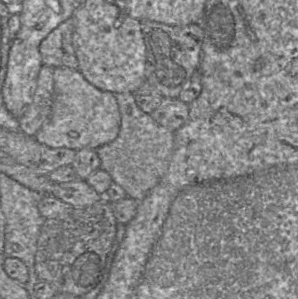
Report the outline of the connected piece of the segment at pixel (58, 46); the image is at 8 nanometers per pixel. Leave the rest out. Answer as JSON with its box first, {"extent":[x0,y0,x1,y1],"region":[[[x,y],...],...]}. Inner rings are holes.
{"extent":[39,18,79,69],"region":[[[74,18],[62,22],[41,42],[39,51],[42,63],[50,67],[79,69],[73,46]]]}

